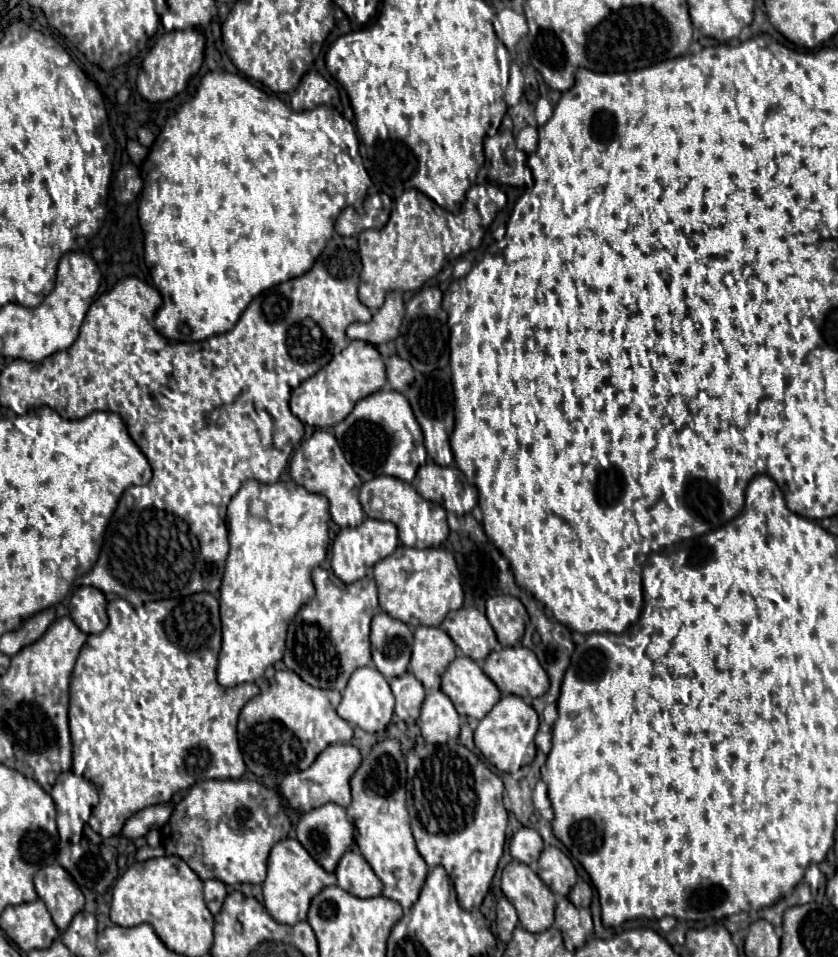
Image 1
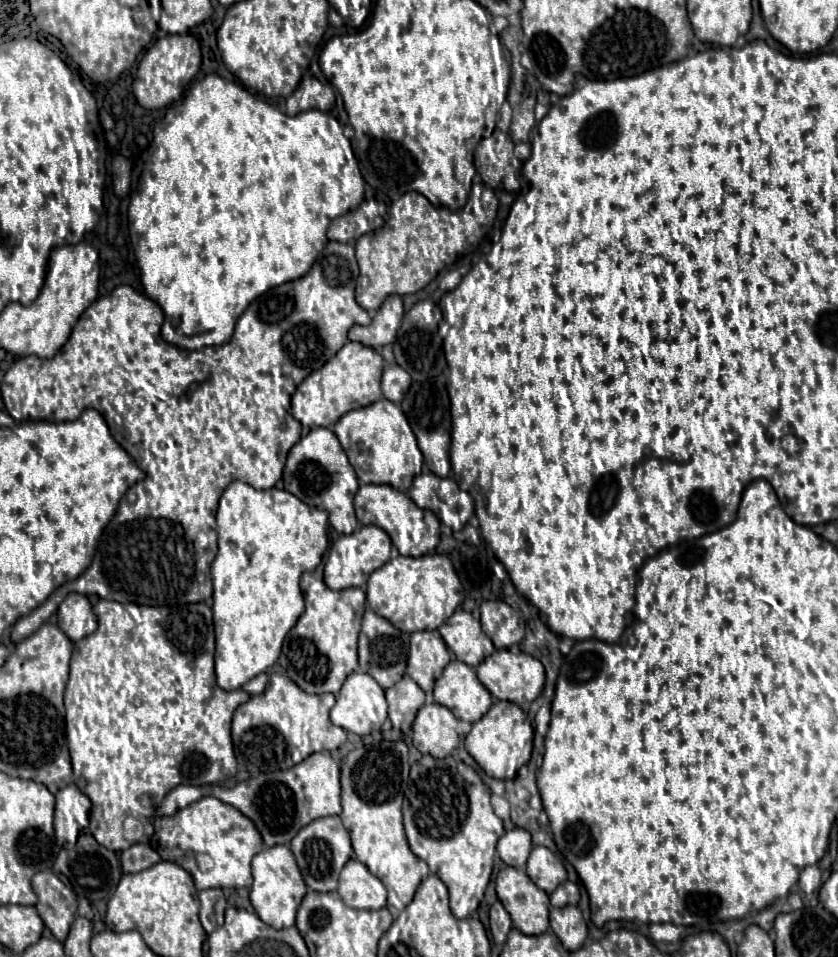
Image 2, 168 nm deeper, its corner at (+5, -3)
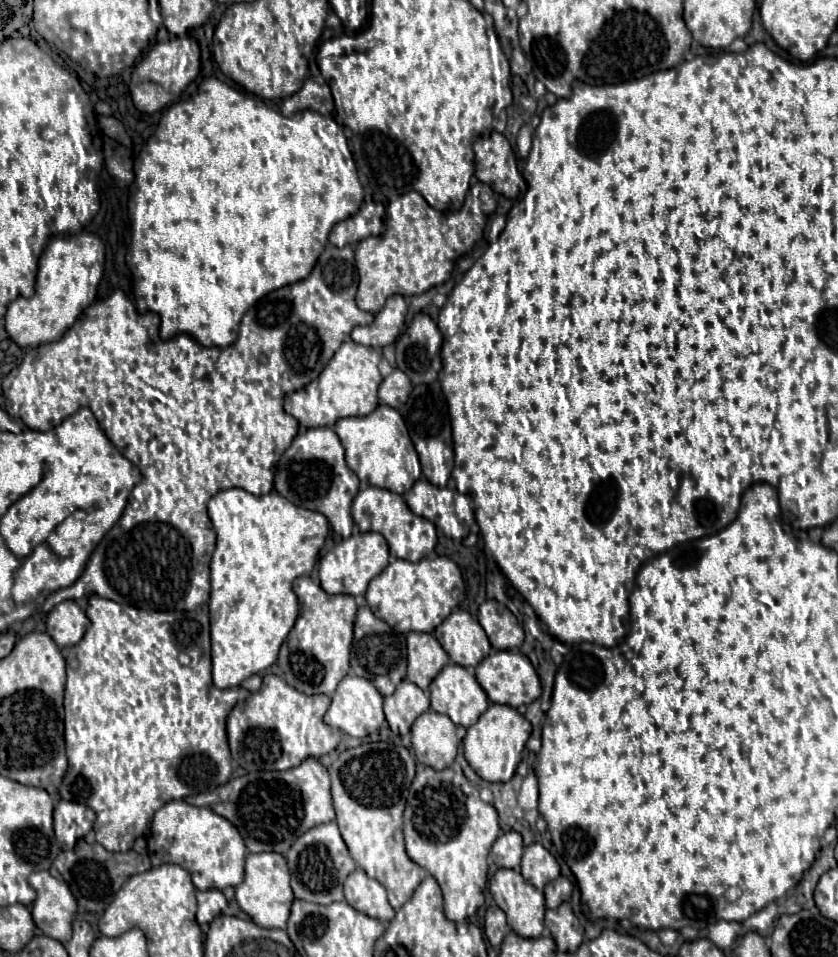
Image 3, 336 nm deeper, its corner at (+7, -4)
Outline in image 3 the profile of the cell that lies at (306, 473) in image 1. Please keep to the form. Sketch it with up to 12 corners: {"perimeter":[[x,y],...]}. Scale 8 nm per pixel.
{"perimeter":[[307,429],[277,465],[275,491],[353,533],[359,479],[333,429]]}

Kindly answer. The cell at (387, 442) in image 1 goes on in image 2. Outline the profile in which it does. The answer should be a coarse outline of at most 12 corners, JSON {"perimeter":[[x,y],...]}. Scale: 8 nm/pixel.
{"perimeter":[[387,398],[347,412],[339,436],[361,484],[407,492],[423,455]]}

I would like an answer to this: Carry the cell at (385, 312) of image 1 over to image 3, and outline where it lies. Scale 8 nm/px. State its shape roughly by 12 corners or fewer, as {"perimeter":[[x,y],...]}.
{"perimeter":[[403,295],[387,299],[375,321],[351,339],[369,347],[395,343],[405,325]]}

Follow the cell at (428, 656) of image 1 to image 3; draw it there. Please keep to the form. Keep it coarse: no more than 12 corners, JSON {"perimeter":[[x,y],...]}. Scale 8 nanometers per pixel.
{"perimeter":[[409,633],[407,679],[425,693],[449,663],[433,633]]}

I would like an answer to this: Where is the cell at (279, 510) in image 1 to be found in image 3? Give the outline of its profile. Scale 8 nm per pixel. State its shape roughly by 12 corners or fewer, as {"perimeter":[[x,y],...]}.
{"perimeter":[[279,493],[207,505],[213,685],[271,667],[327,519]]}

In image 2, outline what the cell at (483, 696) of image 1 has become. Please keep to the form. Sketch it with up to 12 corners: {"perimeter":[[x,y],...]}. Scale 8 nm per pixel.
{"perimeter":[[453,660],[435,702],[473,724],[493,698],[471,666]]}

